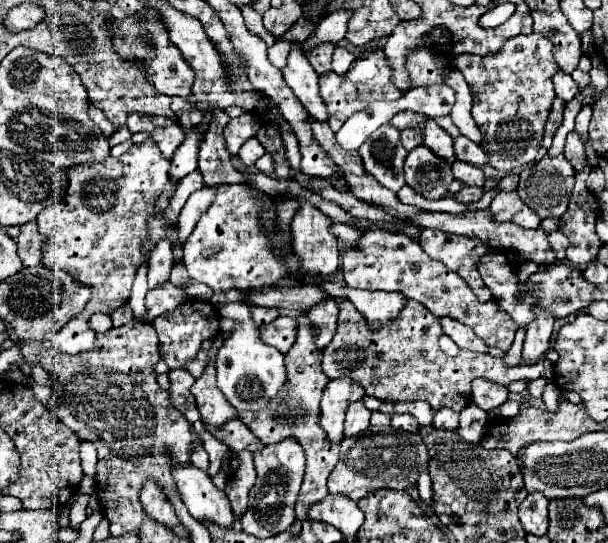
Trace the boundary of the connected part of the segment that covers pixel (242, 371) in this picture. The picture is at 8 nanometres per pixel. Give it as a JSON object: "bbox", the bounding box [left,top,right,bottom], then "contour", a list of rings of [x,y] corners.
{"bbox":[216,303,286,411],"contour":[[[228,303],[220,309],[220,315],[236,319],[238,325],[216,355],[218,389],[224,393],[224,397],[236,411],[260,411],[268,407],[284,387],[286,381],[284,355],[278,349],[268,347],[260,341],[258,325],[252,323],[246,303]]]}

